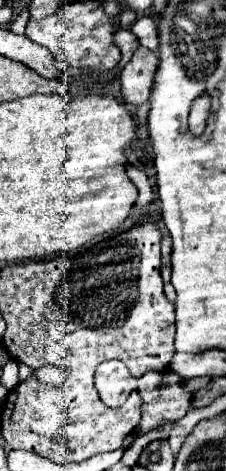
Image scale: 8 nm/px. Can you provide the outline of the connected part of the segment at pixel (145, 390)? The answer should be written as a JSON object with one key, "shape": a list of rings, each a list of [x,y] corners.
{"shape":[[[148,371],[136,379],[136,391],[142,395],[142,421],[138,433],[156,427],[164,419],[180,419],[192,405],[190,393],[182,387],[182,377],[164,371]]]}

